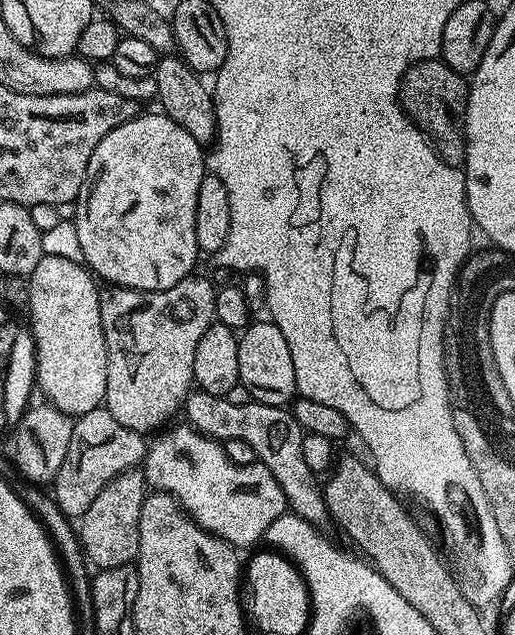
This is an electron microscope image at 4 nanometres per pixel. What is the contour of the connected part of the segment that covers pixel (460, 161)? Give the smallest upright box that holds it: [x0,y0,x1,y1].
[398,58,467,169]

